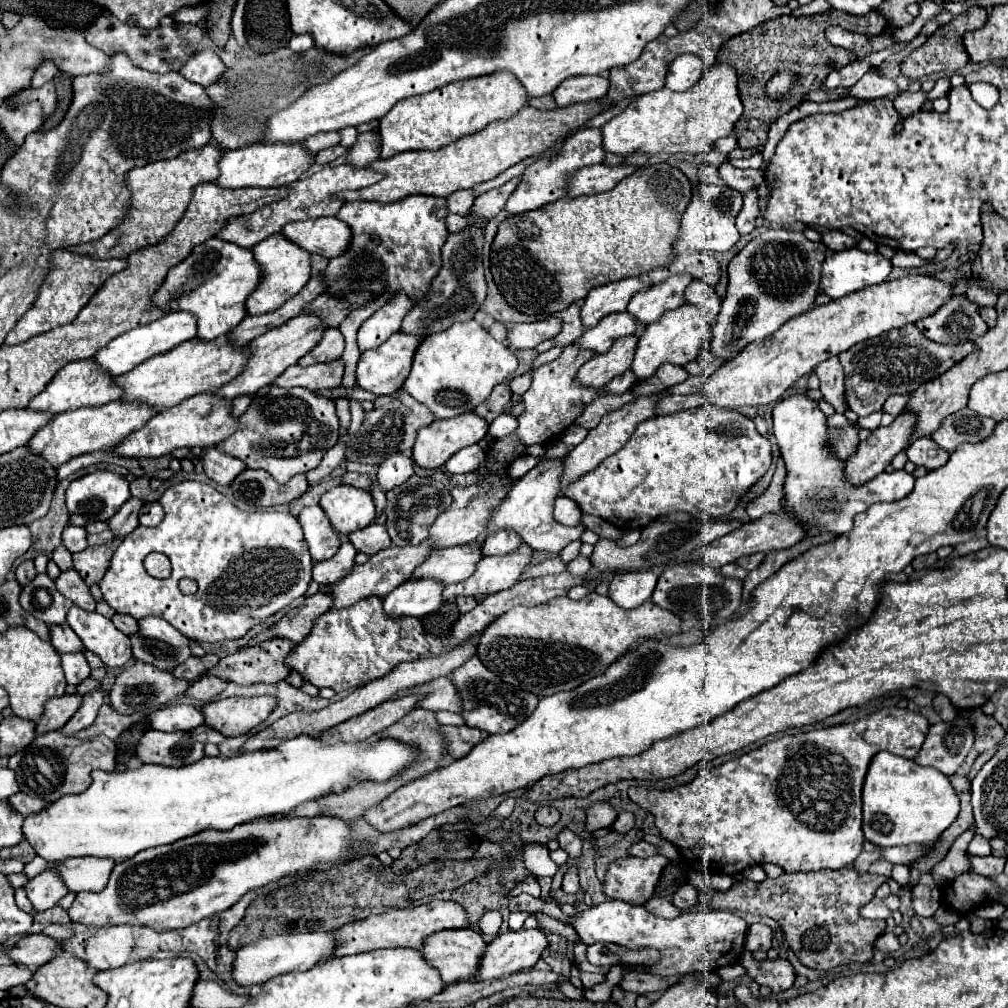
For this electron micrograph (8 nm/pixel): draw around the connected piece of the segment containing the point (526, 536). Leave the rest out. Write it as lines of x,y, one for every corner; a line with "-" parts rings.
544,459
532,471
528,471
522,479
518,479
512,485
514,489
510,489
510,493
502,499
502,503
490,513
484,533
480,533
480,537
474,543
482,545
486,541
486,537
490,537
490,533
510,531
510,533
516,533
526,545
530,545
536,551
560,553
570,541
580,539
580,535
586,531
584,525
566,527
566,525
556,523
552,517
554,499
558,495
558,483
562,477
562,461
564,459

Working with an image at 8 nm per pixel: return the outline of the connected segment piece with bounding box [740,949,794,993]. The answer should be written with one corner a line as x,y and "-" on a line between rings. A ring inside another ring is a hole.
744,949
740,955
740,963
746,967
748,975
752,979
756,979
758,985
766,985
774,993
786,991
794,983
794,969
786,959
776,959
776,961
766,959
762,963
758,963
752,959
752,953
748,949

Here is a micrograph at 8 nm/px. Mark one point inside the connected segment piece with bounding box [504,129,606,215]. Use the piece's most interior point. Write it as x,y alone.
543,182

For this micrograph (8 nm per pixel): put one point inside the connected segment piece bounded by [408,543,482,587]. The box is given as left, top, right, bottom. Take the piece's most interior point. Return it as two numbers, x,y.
448,566

